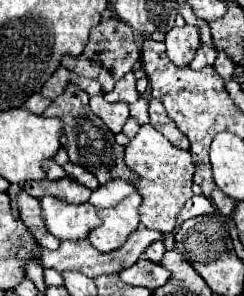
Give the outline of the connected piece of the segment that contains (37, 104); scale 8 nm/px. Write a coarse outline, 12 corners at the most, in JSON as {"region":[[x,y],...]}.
{"region":[[33,94],[25,108],[35,114],[43,114],[51,104],[49,98]]}

